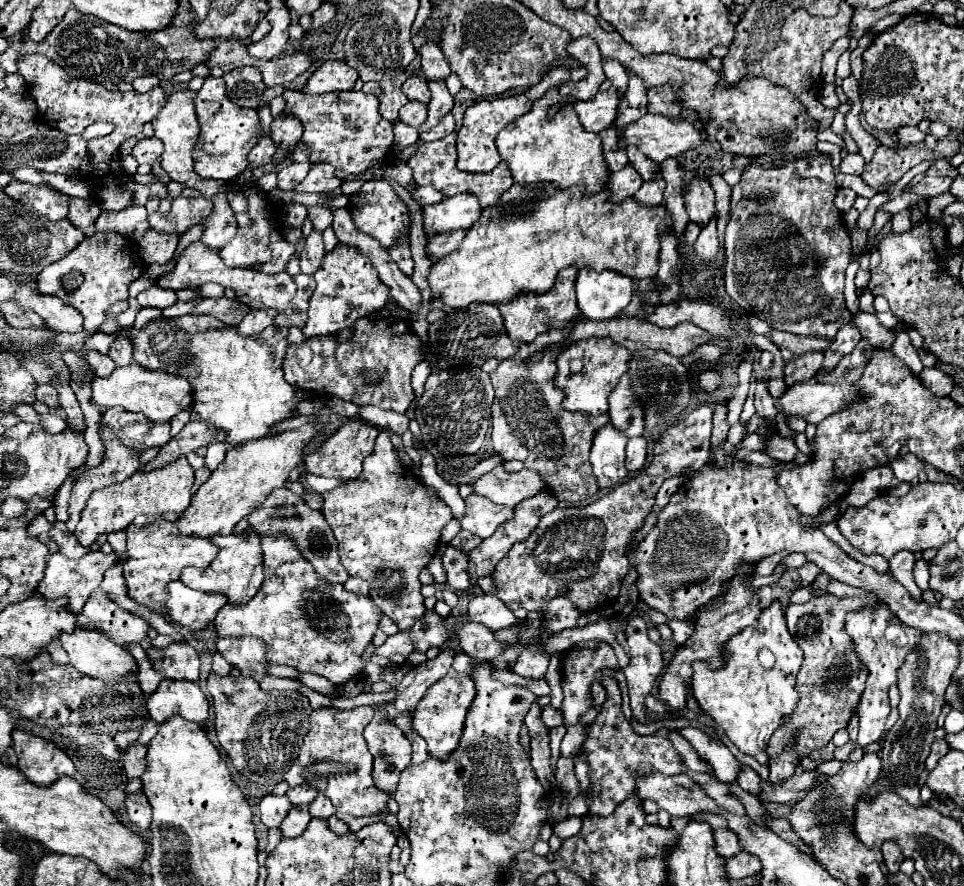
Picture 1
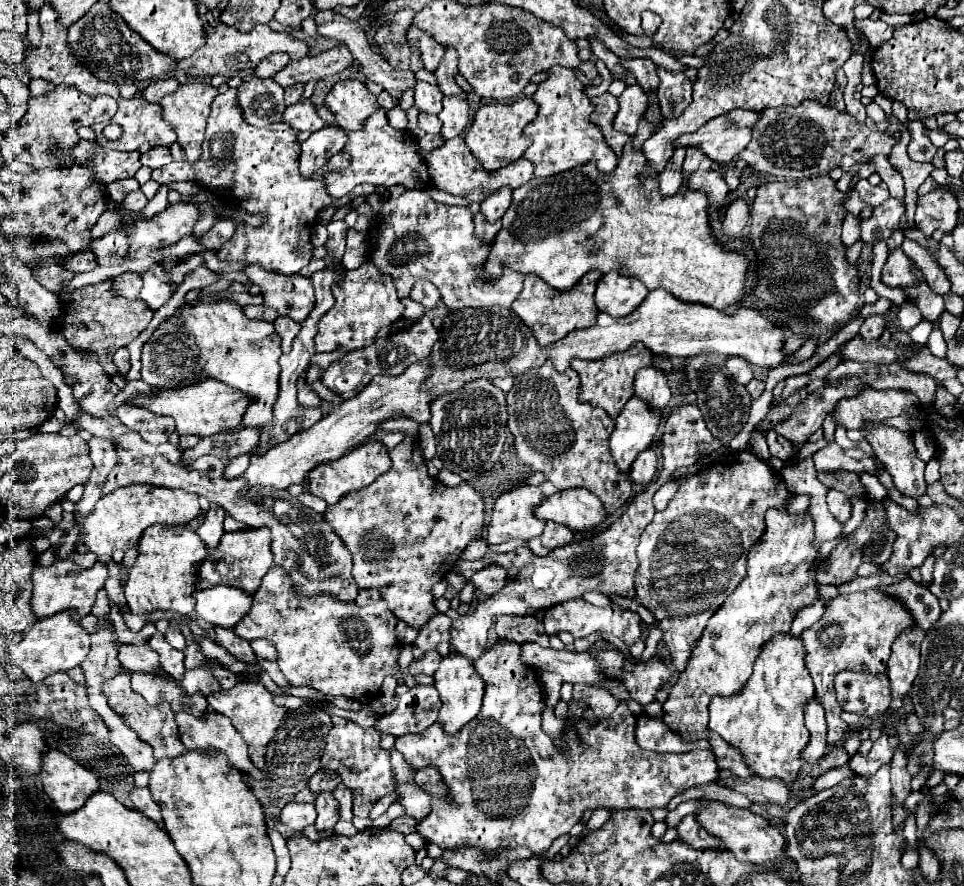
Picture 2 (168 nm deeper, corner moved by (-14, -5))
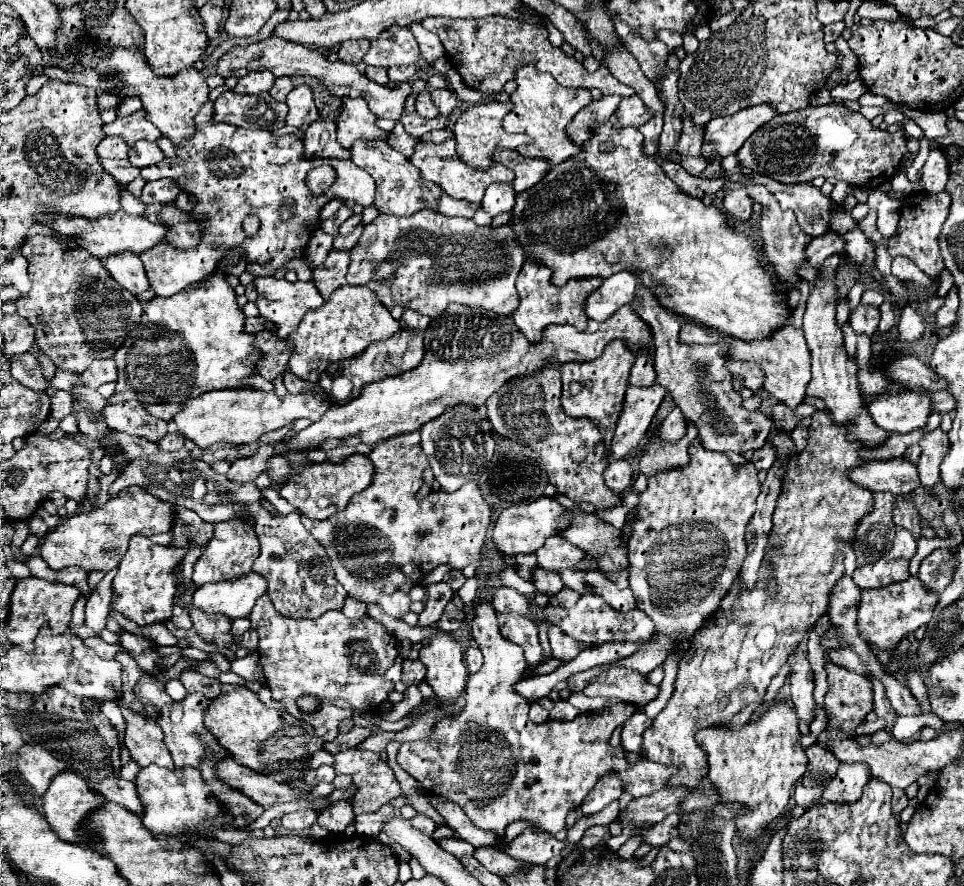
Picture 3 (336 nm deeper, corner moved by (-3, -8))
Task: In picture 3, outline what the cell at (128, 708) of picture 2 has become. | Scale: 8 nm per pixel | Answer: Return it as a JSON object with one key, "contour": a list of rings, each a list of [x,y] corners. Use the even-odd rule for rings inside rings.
{"contour":[[[116,700],[124,720],[126,720],[126,730],[124,730],[124,746],[130,750],[132,758],[140,766],[150,766],[158,764],[164,768],[174,768],[172,756],[168,748],[164,746],[164,734],[162,728],[156,724],[156,714],[148,708],[144,708],[146,716],[142,714],[132,714],[128,706],[124,706],[120,700]]]}

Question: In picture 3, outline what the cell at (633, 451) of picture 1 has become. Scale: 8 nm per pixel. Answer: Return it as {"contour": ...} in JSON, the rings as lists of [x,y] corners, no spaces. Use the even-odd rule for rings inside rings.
{"contour":[[[614,460],[604,472],[604,480],[608,488],[622,492],[634,484],[634,470],[626,460]]]}

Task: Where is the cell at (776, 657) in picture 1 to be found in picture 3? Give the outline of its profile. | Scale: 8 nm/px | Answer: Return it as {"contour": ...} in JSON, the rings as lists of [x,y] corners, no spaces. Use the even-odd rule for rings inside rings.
{"contour":[[[772,700],[758,718],[738,730],[708,726],[696,732],[696,740],[708,754],[708,778],[720,790],[722,802],[740,802],[750,808],[748,814],[736,818],[736,828],[744,838],[760,836],[766,824],[784,812],[794,784],[806,772],[808,758],[800,746],[802,734],[796,720],[798,716],[790,700]]]}

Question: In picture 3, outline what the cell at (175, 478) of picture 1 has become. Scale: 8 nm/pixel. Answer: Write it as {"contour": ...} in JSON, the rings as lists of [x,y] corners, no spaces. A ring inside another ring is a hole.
{"contour":[[[128,486],[118,496],[110,498],[104,506],[98,506],[86,514],[72,514],[60,522],[40,544],[42,558],[52,570],[64,570],[68,566],[80,566],[86,570],[110,572],[116,568],[126,554],[126,544],[130,536],[144,534],[154,536],[160,532],[170,532],[174,522],[174,506],[148,494],[140,486]]]}

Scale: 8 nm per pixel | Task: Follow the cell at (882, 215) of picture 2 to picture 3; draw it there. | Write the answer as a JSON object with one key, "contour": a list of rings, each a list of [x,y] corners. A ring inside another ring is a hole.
{"contour":[[[830,230],[830,232],[826,232],[826,234],[818,236],[818,238],[812,238],[812,242],[810,242],[808,250],[806,250],[806,258],[816,268],[816,266],[822,266],[828,256],[832,256],[836,252],[838,254],[844,252],[844,248],[846,248],[844,236]]]}

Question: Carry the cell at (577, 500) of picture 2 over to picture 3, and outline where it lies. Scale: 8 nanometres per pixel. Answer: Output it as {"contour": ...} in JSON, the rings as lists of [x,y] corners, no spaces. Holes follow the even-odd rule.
{"contour":[[[580,508],[568,510],[572,514],[572,528],[560,530],[560,538],[564,538],[570,544],[576,544],[590,556],[598,560],[600,570],[620,570],[628,566],[626,548],[622,548],[620,542],[620,530],[616,530],[612,524],[604,522],[598,514],[584,512]]]}

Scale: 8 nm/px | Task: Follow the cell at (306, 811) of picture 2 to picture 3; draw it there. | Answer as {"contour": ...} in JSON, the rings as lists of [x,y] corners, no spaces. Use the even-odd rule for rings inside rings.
{"contour":[[[298,810],[298,812],[284,814],[280,818],[280,824],[290,832],[304,832],[316,822],[316,818],[318,818],[316,810]]]}

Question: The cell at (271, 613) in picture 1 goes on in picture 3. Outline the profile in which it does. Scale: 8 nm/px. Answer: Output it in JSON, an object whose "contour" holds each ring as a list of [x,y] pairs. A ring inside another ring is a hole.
{"contour":[[[264,594],[264,598],[256,600],[248,618],[250,630],[258,632],[260,638],[258,654],[272,698],[284,702],[284,710],[292,716],[312,724],[324,740],[338,736],[340,720],[378,710],[378,704],[394,690],[394,686],[384,680],[384,672],[398,656],[398,642],[368,614],[352,622],[340,610],[328,610],[314,620],[294,620],[276,612],[272,600]],[[304,694],[318,700],[314,712],[302,712],[298,708],[298,698]]]}

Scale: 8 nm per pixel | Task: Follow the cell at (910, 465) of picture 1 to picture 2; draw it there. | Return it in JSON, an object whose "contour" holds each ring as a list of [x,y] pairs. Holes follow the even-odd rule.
{"contour":[[[865,423],[861,429],[865,429],[865,441],[871,445],[871,449],[877,455],[877,459],[885,465],[885,469],[893,477],[895,487],[903,495],[907,495],[907,497],[919,497],[919,495],[923,495],[927,491],[927,483],[923,479],[925,463],[915,455],[911,435],[909,433],[901,433],[899,429],[889,427],[889,425],[879,425],[879,423]]]}

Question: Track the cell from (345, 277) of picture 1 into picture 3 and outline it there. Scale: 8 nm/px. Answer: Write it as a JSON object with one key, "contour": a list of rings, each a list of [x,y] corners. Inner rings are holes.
{"contour":[[[346,284],[340,290],[334,290],[330,300],[324,302],[320,310],[310,310],[304,316],[304,322],[300,322],[300,326],[288,336],[294,344],[288,366],[302,380],[316,382],[330,364],[358,356],[370,342],[388,340],[396,330],[400,330],[400,322],[390,316],[390,310],[380,304],[372,290]]]}

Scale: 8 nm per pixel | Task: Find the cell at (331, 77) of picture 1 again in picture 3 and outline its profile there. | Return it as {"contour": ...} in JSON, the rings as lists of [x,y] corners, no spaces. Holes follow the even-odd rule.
{"contour":[[[348,98],[342,102],[336,128],[338,142],[344,148],[352,148],[356,140],[376,140],[388,136],[376,126],[376,116],[368,110],[364,98]]]}

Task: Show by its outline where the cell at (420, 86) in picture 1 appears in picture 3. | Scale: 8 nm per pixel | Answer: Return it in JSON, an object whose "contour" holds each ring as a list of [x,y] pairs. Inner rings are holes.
{"contour":[[[424,90],[424,92],[420,92],[416,96],[416,110],[424,118],[436,118],[438,116],[438,110],[434,108],[434,104],[430,100],[430,92],[428,90]]]}

